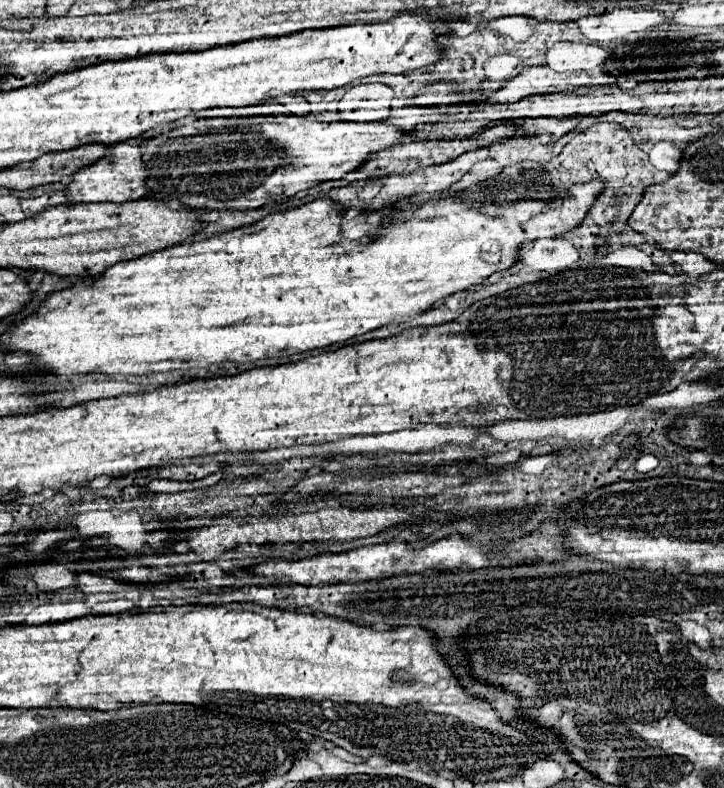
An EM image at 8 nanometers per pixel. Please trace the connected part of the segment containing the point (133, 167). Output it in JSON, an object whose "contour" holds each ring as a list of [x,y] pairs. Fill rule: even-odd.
{"contour":[[[115,143],[111,147],[109,157],[101,159],[95,165],[83,167],[73,175],[71,185],[67,185],[65,195],[73,201],[73,203],[101,203],[101,201],[115,201],[115,203],[123,203],[123,201],[135,201],[141,199],[147,191],[145,181],[147,181],[147,171],[143,167],[141,161],[141,149],[137,145],[129,145],[129,143]]]}

